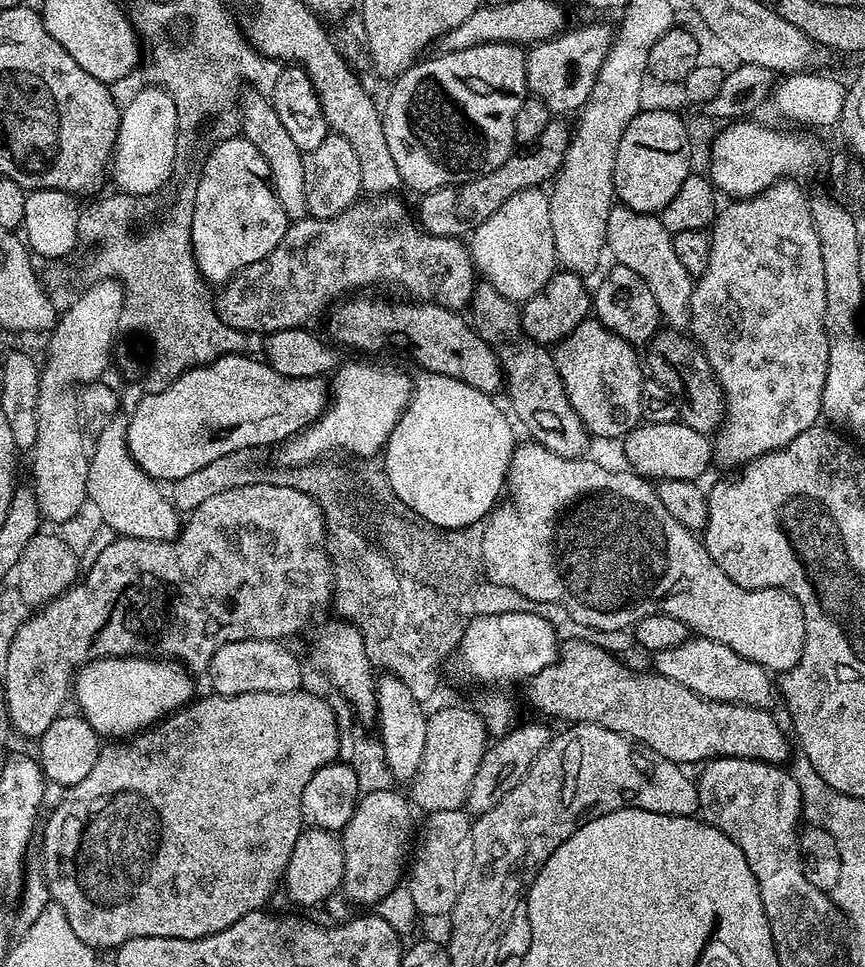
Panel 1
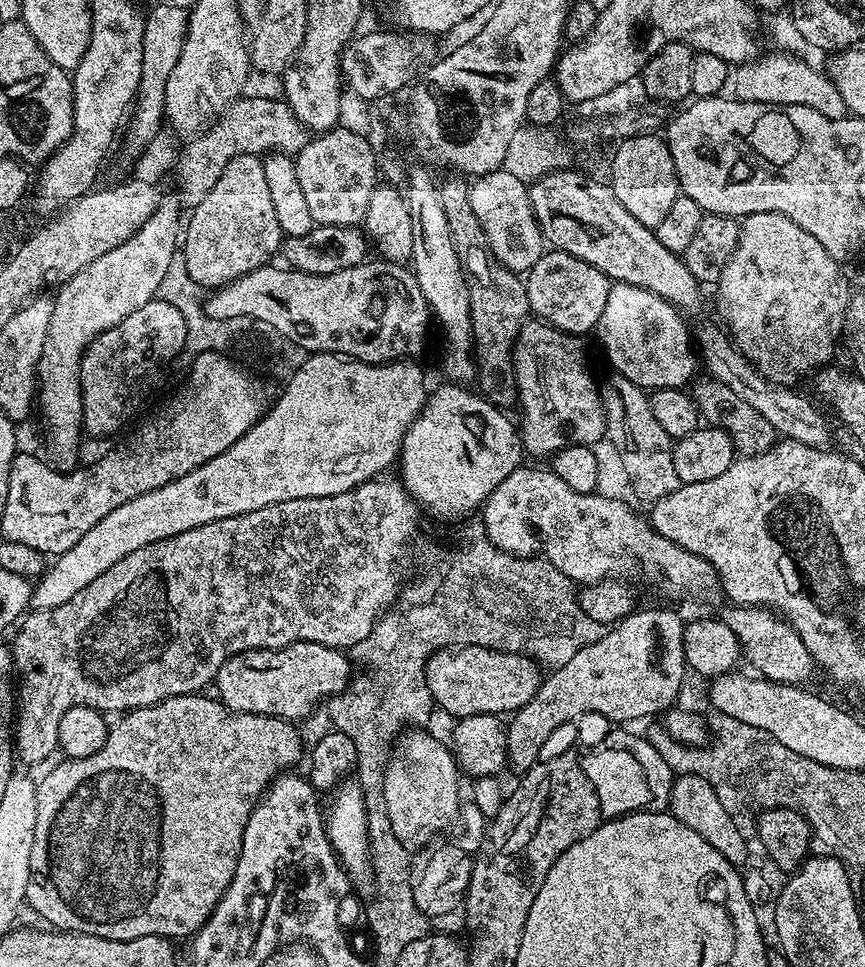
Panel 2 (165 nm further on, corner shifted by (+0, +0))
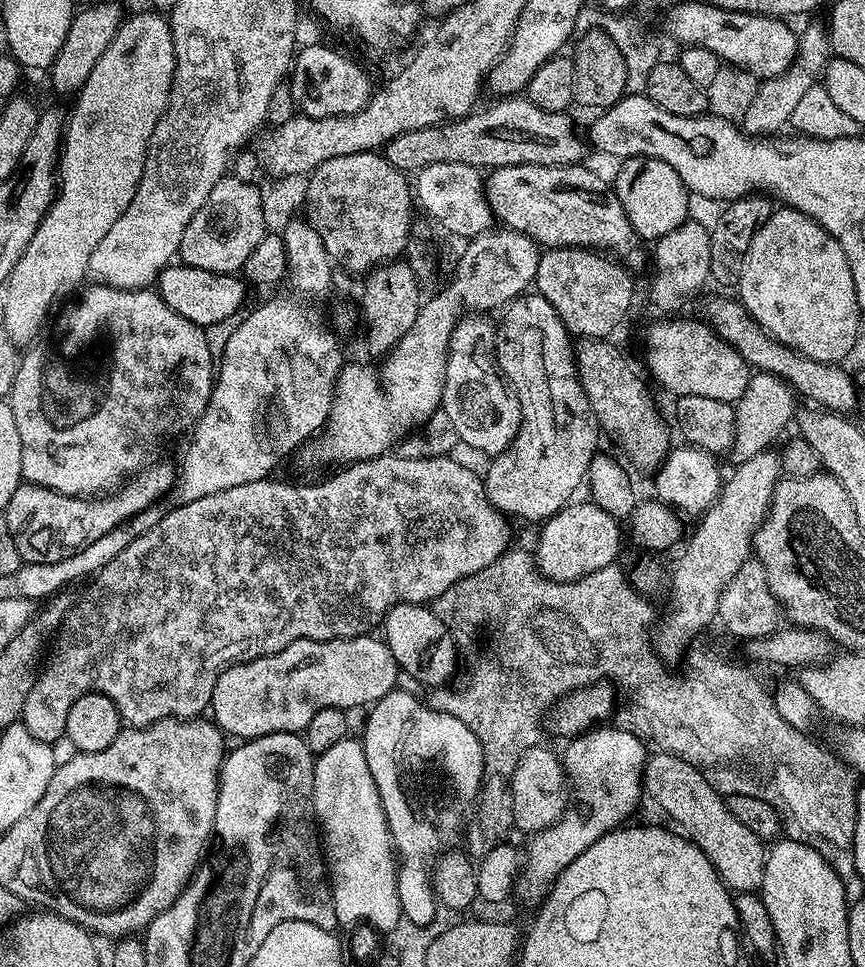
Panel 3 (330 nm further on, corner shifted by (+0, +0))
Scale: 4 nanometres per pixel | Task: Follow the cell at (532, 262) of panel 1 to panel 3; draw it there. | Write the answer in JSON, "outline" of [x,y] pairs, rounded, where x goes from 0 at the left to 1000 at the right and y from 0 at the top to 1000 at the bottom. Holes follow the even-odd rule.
{"outline":[[[502,168],[502,172],[492,172],[480,179],[479,182],[479,207],[491,224],[505,228],[518,240],[524,240],[527,244],[545,246],[555,244],[558,240],[565,239],[570,235],[571,224],[564,212],[564,206],[560,200],[561,183],[556,175],[535,170],[534,168]]]}

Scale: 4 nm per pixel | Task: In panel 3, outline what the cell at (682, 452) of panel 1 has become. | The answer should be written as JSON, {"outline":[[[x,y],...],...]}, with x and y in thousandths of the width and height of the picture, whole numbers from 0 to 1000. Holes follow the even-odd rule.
{"outline":[[[871,384],[865,390],[862,403],[858,403],[858,412],[850,416],[851,448],[844,464],[847,481],[872,474],[877,467],[887,467],[894,462],[892,458],[906,447],[906,442],[914,440],[918,427],[921,425],[921,406],[914,397],[889,385]]]}

